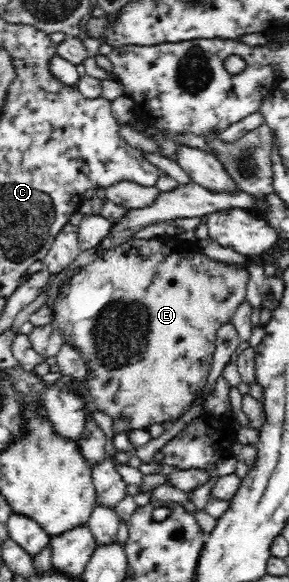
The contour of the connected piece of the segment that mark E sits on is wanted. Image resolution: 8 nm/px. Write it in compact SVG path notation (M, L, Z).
M177 233L154 239L126 240L104 252L102 258L83 266L80 272L68 279L64 293L51 298L53 320L56 320L57 327L61 330L63 343L72 346L72 349L82 356L88 371L88 394L92 400L92 407L110 417L113 433L128 434L130 430L147 429L154 423L176 421L190 409L196 397L206 387L206 379L212 369L218 329L225 323L231 322L237 307L246 300L249 281L250 274L245 266L216 262L186 240L182 240Z

